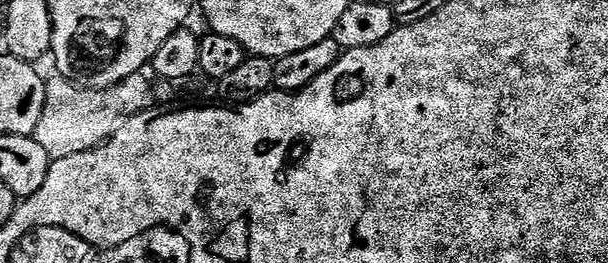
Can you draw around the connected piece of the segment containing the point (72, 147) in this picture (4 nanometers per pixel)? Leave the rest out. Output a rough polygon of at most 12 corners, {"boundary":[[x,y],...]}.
{"boundary":[[136,73],[106,89],[45,83],[33,136],[53,161],[98,149],[154,104]]}

